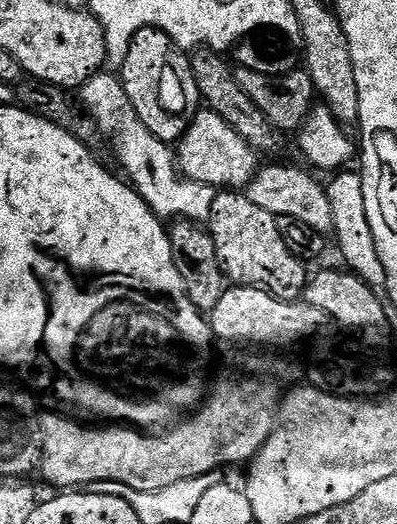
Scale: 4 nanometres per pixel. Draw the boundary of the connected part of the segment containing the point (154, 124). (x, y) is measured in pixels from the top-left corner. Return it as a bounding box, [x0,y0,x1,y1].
[121,26,201,141]

